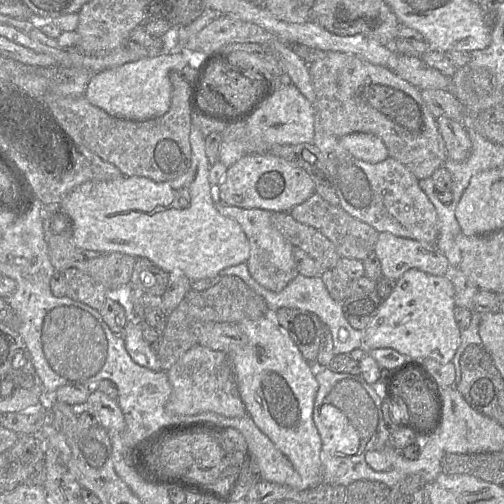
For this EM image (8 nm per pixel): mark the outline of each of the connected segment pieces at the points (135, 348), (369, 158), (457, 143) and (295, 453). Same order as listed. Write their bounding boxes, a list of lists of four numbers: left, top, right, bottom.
[[124,321,161,371],[340,133,390,164],[437,116,472,162],[227,314,322,488]]

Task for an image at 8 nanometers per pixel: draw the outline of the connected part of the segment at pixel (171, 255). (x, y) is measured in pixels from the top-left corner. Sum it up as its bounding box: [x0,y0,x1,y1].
[60,124,250,281]

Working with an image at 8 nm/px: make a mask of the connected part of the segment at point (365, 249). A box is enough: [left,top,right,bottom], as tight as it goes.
[290,193,379,261]

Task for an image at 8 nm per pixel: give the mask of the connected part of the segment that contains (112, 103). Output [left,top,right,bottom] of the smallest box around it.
[84,48,196,121]

